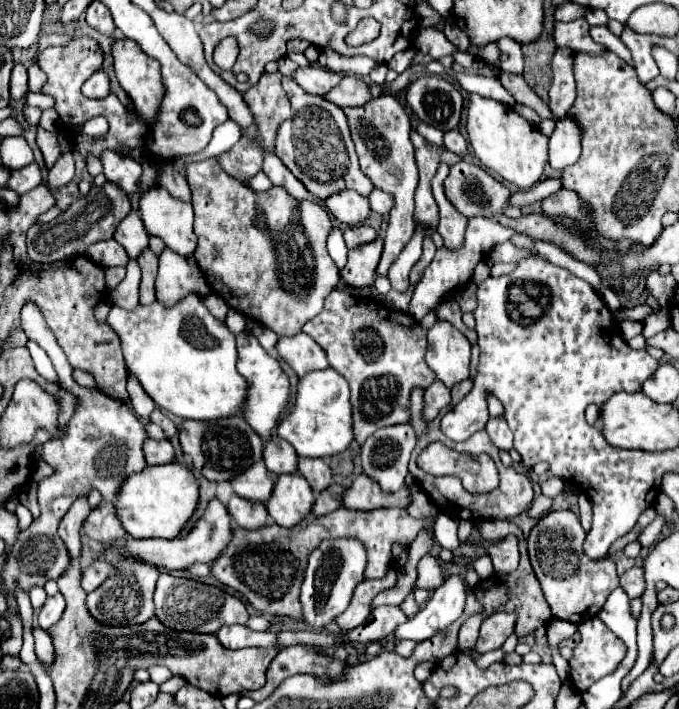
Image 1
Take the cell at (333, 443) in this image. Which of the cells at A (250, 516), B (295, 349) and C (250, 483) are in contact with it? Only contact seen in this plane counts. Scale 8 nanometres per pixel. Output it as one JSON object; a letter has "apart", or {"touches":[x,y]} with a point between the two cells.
{"A":"apart","B":{"touches":[314,370]},"C":"apart"}

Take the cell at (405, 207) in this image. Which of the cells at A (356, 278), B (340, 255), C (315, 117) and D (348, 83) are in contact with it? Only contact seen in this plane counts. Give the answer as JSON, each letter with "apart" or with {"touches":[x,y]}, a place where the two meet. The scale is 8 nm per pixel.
{"A":{"touches":[379,257]},"B":"apart","C":{"touches":[355,150]},"D":{"touches":[358,105]}}

